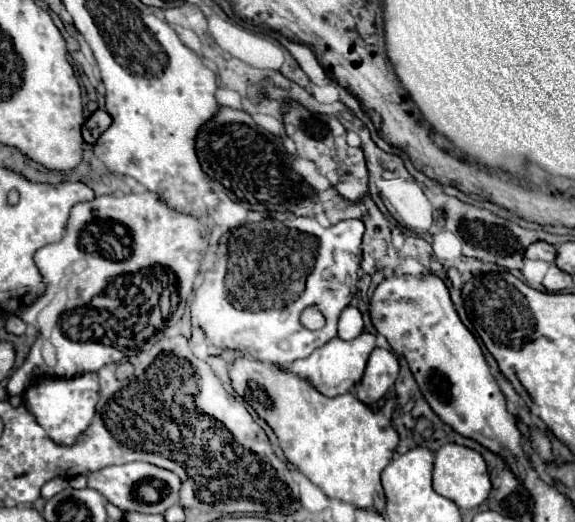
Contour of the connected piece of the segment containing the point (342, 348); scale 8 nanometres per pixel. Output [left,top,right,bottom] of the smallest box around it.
[287,333,377,397]

